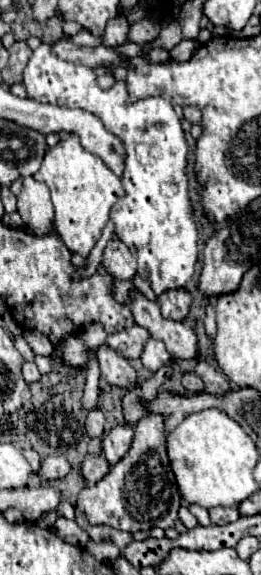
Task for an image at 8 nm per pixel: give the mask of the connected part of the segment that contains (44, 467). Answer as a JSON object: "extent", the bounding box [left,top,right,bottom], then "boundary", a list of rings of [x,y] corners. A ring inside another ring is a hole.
{"extent":[37,456,71,480],"boundary":[[[47,456],[41,460],[41,468],[37,474],[43,480],[57,480],[57,478],[65,478],[69,470],[71,466],[63,456]]]}

